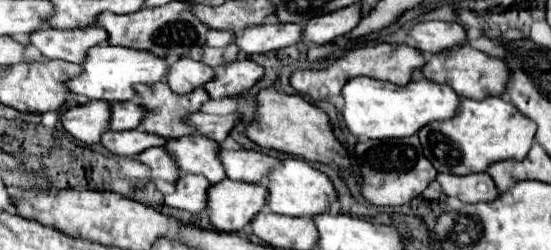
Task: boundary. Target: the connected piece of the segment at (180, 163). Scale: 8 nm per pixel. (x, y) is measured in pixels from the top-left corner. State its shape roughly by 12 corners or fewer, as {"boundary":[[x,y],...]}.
{"boundary":[[201,134],[169,140],[163,148],[181,174],[225,178],[219,144]]}

